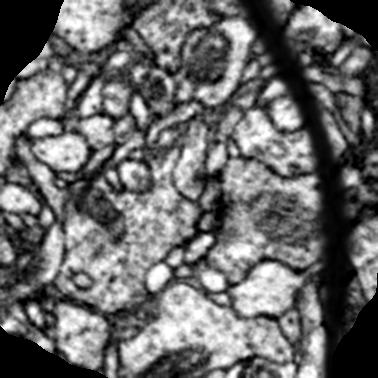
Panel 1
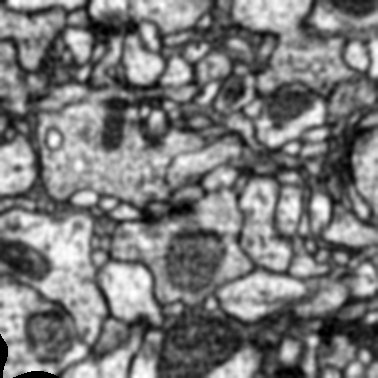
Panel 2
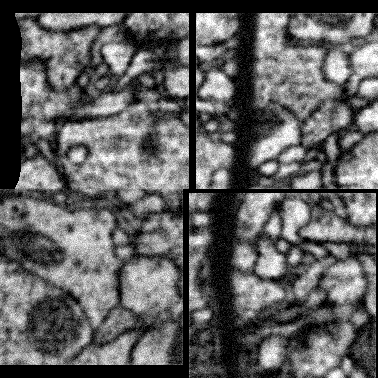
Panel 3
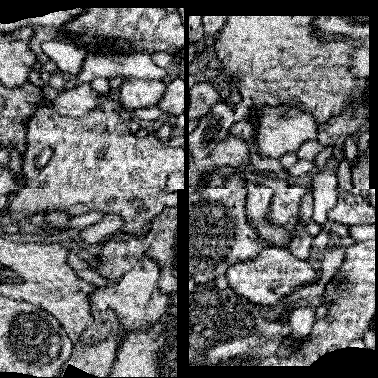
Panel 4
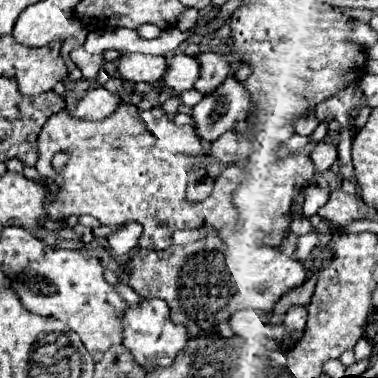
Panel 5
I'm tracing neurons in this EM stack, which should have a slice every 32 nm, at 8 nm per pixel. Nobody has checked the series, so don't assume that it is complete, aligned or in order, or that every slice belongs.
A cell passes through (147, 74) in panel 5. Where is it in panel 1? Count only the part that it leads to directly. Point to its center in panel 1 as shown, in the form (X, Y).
(67, 153)

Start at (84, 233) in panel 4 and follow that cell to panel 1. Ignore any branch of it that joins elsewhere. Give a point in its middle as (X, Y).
(197, 248)

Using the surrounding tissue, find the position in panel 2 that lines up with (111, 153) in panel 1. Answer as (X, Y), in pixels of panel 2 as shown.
(162, 97)

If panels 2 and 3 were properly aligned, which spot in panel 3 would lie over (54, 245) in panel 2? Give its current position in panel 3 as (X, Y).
(68, 234)

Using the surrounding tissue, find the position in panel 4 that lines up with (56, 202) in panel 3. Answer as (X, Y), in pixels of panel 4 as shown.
(8, 234)

